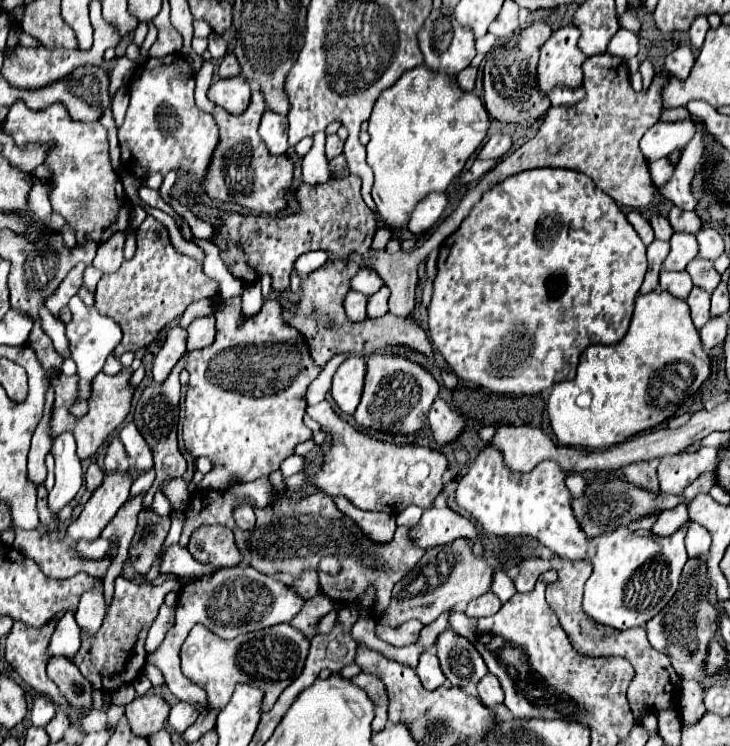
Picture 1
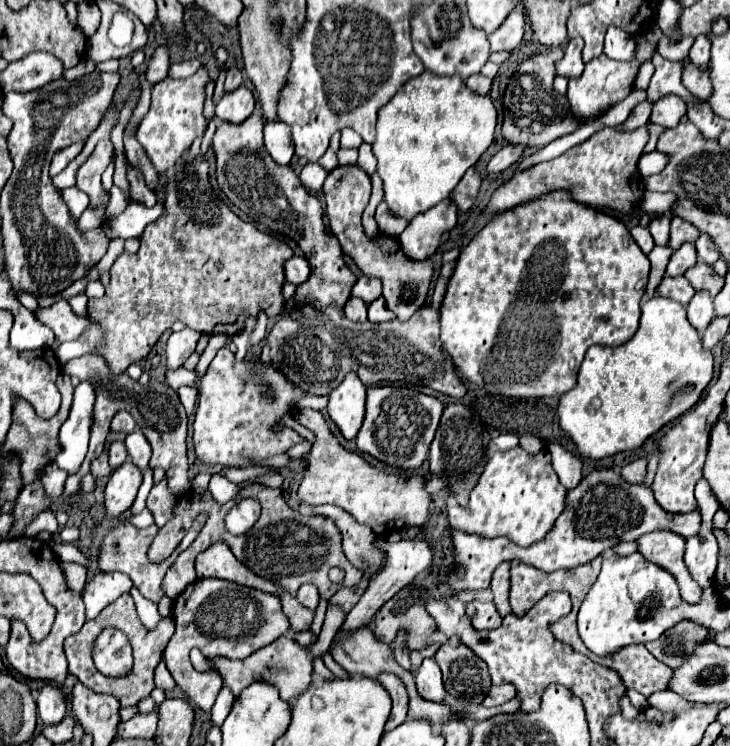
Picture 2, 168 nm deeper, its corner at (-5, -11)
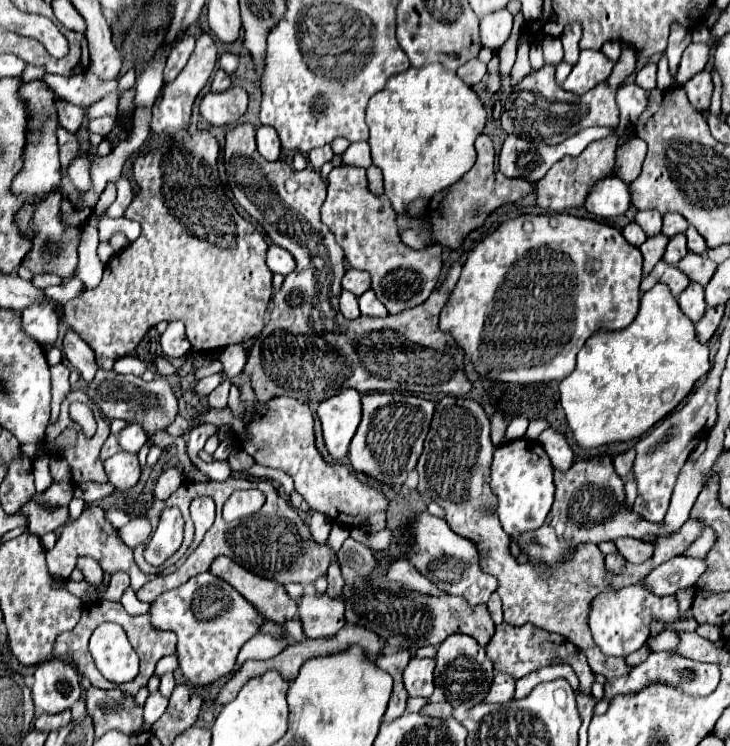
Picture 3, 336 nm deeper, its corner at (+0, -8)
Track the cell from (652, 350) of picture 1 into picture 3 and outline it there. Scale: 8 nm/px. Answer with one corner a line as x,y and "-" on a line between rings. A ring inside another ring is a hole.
655,285
641,297
641,309
635,321
621,331
593,333
577,355
575,371
559,383
561,405
565,409
567,423
575,435
575,441
585,449
593,449
641,437
689,395
695,381
701,379
709,367
709,349
697,341
695,325
683,315
667,285

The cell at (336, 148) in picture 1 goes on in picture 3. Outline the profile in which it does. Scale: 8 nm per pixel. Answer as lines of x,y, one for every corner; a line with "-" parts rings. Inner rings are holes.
323,145
323,147
317,147
317,149
311,149
309,151
309,163
315,167
315,169
321,169
323,163
329,163
333,159
333,151
329,145

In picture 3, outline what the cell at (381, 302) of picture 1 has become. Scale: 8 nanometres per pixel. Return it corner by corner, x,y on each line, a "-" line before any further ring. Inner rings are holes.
371,289
359,297
359,307
361,307
361,315
367,315
367,317
385,317
387,315
387,309
383,307
381,301
377,301
377,297

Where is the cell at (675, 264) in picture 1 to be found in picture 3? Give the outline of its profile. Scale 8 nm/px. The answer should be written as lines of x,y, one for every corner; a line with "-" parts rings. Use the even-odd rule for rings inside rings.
675,235
669,239
669,245
665,249
665,255
663,255
663,261
671,263
671,265
677,265
687,253
687,241
683,235

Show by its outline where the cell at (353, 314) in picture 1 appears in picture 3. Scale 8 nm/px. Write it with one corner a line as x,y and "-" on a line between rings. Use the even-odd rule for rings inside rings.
343,291
341,297
339,297
339,307
341,307
341,313
347,317
347,319
357,319
361,313
359,313
359,305
357,305
357,297
349,291

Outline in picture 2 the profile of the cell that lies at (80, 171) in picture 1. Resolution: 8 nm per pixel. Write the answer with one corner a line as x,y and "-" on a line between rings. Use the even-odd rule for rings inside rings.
102,140
98,142
98,146
94,148
94,152
88,156
88,160
78,168
76,172
76,186
88,194
90,198
90,210
96,208
106,208
110,194
102,188
102,172
106,170
110,158
112,158
112,142
110,140

